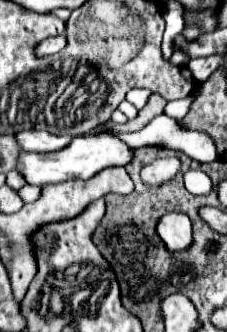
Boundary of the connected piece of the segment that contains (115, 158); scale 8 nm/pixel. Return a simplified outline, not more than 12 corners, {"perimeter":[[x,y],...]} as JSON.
{"perimeter":[[112,130],[78,136],[52,154],[20,154],[28,184],[88,180],[130,164]]}

